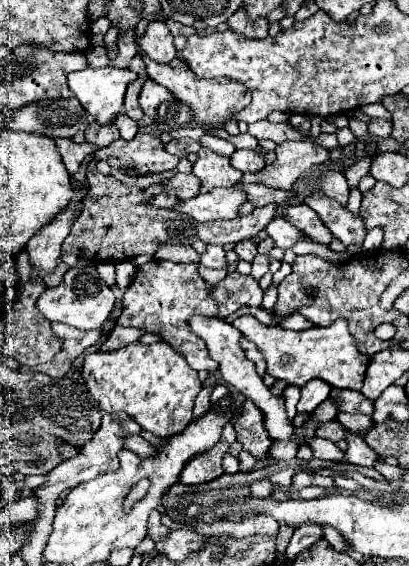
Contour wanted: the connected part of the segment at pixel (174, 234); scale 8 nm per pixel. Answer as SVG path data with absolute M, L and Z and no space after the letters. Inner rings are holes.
M96 168L86 170L86 180L90 184L88 196L84 200L84 210L80 218L72 226L72 234L64 240L62 252L72 253L90 262L122 262L136 258L140 254L154 256L160 244L184 244L192 246L196 240L204 244L230 244L240 242L250 236L256 236L266 224L274 218L276 206L256 208L250 216L234 218L234 220L214 220L214 222L192 222L188 214L176 212L172 208L150 206L150 198L144 196L144 190L138 186L124 186L114 176L102 174Z

